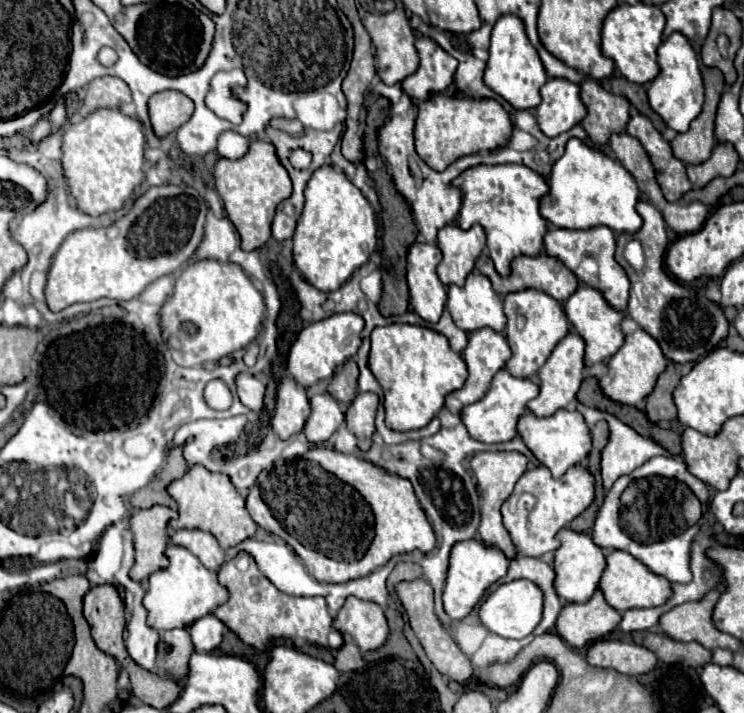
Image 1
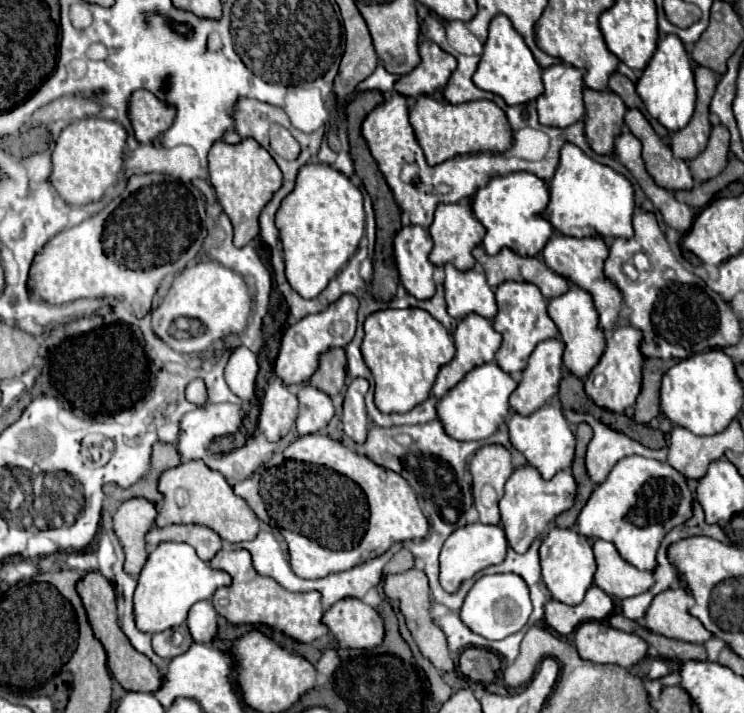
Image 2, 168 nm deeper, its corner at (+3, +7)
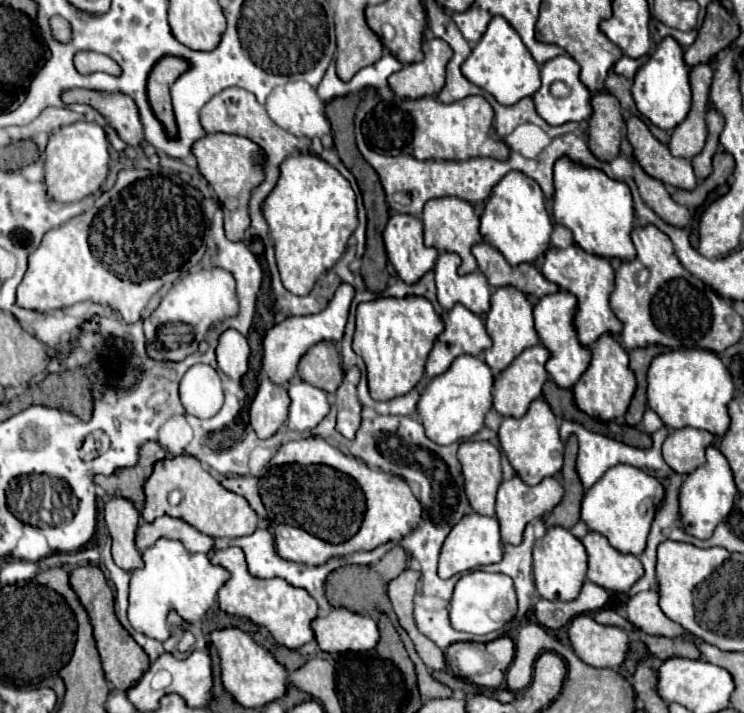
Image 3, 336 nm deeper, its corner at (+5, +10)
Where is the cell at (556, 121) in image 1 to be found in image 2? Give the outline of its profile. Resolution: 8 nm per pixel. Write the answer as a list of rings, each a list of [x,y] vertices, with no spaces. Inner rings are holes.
[[[556,63],[542,73],[542,81],[546,91],[536,99],[542,125],[564,129],[584,117],[582,69],[568,63]]]

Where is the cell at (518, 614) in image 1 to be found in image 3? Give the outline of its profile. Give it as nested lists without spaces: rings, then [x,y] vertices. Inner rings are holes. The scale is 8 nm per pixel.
[[[470,572],[464,574],[450,600],[450,622],[460,632],[470,634],[490,634],[494,630],[502,630],[516,616],[516,590],[512,578],[506,574],[494,572]]]

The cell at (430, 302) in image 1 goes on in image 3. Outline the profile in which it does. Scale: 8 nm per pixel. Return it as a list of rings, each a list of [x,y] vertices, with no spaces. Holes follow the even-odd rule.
[[[394,214],[384,230],[384,246],[392,266],[406,284],[416,284],[434,268],[438,252],[424,246],[424,226],[416,216]]]

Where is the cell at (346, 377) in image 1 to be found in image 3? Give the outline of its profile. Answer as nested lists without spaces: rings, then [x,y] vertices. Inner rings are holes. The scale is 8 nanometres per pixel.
[[[318,342],[304,354],[298,364],[298,374],[304,382],[324,390],[336,392],[342,382],[342,368],[340,368],[340,354],[334,342]]]

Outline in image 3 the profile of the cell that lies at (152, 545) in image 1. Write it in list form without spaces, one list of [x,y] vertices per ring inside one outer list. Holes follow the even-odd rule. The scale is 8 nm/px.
[[[112,498],[106,504],[106,526],[112,536],[112,556],[122,570],[142,566],[142,554],[136,548],[136,528],[140,510],[128,498]]]

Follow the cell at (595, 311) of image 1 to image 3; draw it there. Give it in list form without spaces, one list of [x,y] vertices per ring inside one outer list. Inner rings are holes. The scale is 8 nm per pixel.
[[[566,290],[548,294],[534,306],[534,322],[536,322],[540,342],[552,352],[552,358],[546,362],[546,370],[552,376],[552,380],[562,388],[572,388],[578,382],[578,378],[584,374],[592,358],[590,348],[584,346],[576,334],[576,328],[574,328],[576,310],[578,310],[578,298]]]

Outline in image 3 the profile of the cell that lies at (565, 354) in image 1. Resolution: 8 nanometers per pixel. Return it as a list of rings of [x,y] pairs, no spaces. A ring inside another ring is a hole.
[[[538,344],[538,346],[532,346],[528,350],[524,350],[504,372],[500,372],[496,376],[496,382],[494,382],[494,410],[502,416],[514,416],[514,418],[520,418],[528,412],[528,406],[542,396],[542,386],[548,378],[548,372],[546,372],[546,362],[550,358],[550,352],[546,346]]]

